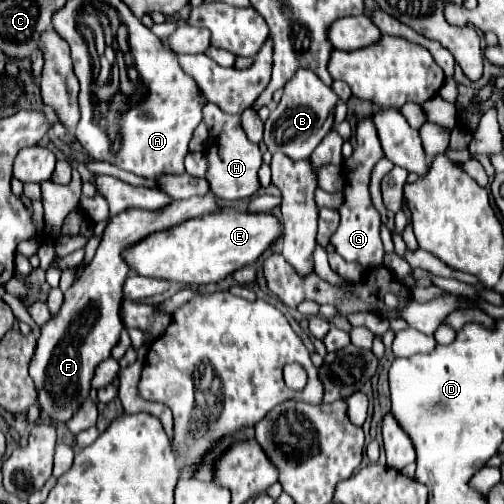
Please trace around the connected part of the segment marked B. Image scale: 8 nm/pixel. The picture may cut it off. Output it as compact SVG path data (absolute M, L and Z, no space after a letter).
M298 69L294 77L284 85L282 99L278 107L270 113L264 129L264 143L270 153L282 151L292 159L310 157L316 145L326 137L334 123L334 107L336 107L336 93L316 77L316 73L308 69Z

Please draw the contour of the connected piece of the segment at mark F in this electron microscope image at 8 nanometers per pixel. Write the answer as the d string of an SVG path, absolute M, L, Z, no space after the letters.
M206 193L206 197L172 201L172 205L156 211L126 209L110 221L92 263L84 269L82 277L66 291L64 305L60 307L58 315L40 329L36 353L30 361L30 377L34 379L38 389L42 415L50 417L54 423L66 423L88 397L96 365L110 357L112 347L120 339L120 331L124 329L124 325L118 311L122 301L122 285L130 273L128 265L120 257L120 251L154 231L170 229L178 223L220 209L222 207L218 205L218 197Z

